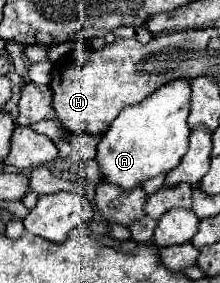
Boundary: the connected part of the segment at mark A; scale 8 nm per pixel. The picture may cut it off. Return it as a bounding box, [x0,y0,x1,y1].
[94,80,190,190]

